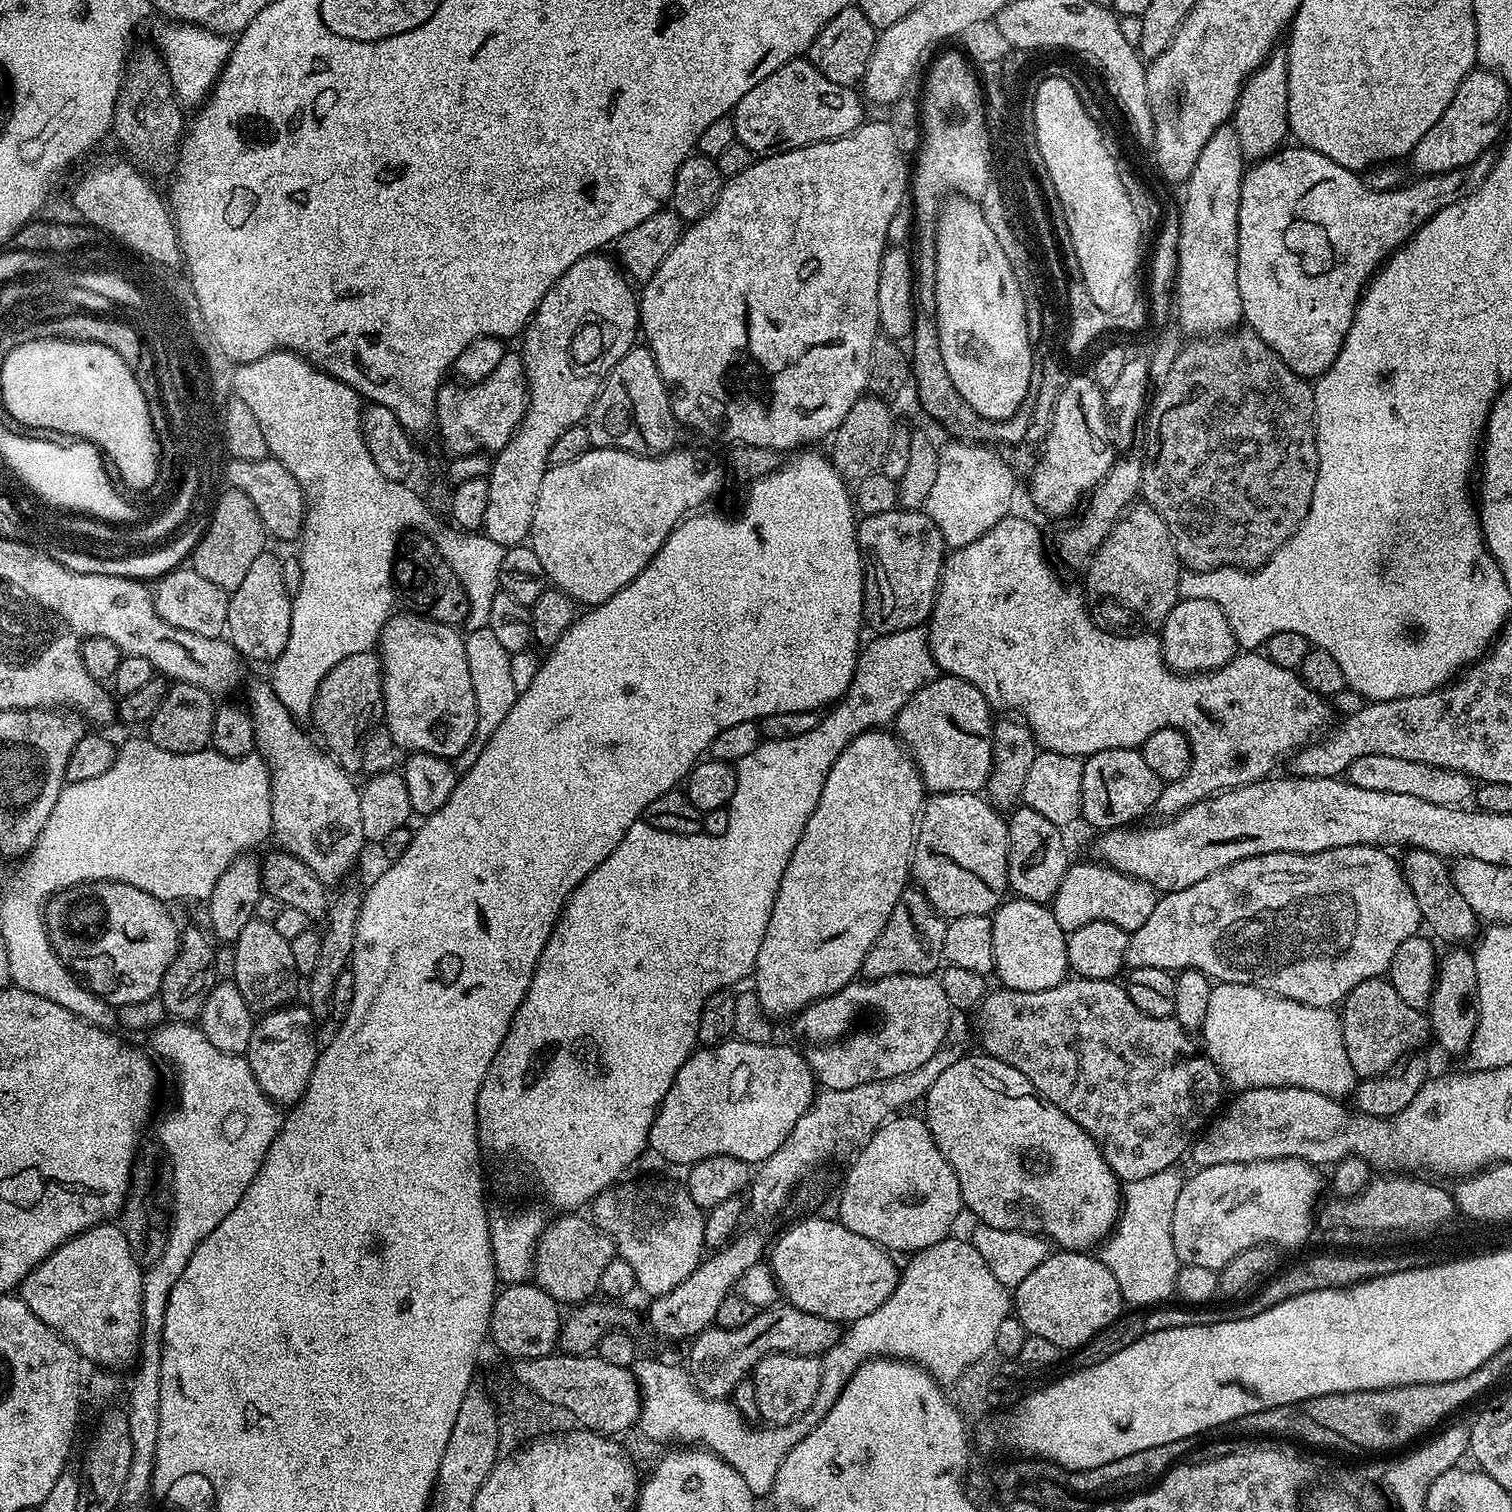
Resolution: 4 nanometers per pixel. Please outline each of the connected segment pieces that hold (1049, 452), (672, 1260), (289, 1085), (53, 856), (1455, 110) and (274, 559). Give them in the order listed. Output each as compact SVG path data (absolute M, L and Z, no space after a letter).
M1091 375L1076 376L1063 385L1058 410L1053 412L1044 438L1044 449L1041 450L1040 461L1032 472L1032 485L1029 486L1028 492L1032 495L1033 506L1042 515L1064 516L1080 499L1081 503L1092 489L1108 477L1108 471L1114 463L1114 445L1108 436L1108 419L1104 413L1104 392L1094 383Z
M652 1180L636 1185L624 1183L617 1182L605 1192L596 1195L590 1205L590 1219L610 1237L612 1245L616 1247L616 1255L621 1256L630 1265L630 1270L634 1270L637 1289L641 1293L644 1291L648 1298L655 1298L686 1282L686 1278L690 1278L690 1274L694 1274L694 1270L700 1265L706 1252L705 1213L692 1201L687 1187L675 1188L674 1185L668 1184L663 1188Z
M283 1006L265 1011L253 1023L246 1059L260 1089L278 1106L291 1106L302 1098L316 1065L318 1043L312 1033L314 1017L307 1007Z
M128 740L119 745L114 766L106 770L106 774L98 774L98 778L89 778L87 782L65 783L58 794L58 802L54 802L54 810L50 810L50 818L46 818L46 826L36 845L27 853L23 861L24 869L15 873L14 879L30 888L32 894L38 894L38 900L49 901L58 892L65 888L73 888L76 884L83 884L90 880L113 880L130 886L138 886L138 890L146 890L154 898L165 902L172 900L200 900L207 901L208 896L218 883L218 878L226 874L226 866L234 862L238 855L252 850L255 844L263 842L267 836L271 837L272 831L272 775L268 772L268 763L259 754L246 756L227 756L215 750L178 754L170 750L162 750L152 740Z
M1474 70L1458 86L1450 106L1422 134L1422 138L1416 143L1410 153L1410 161L1417 168L1417 173L1446 172L1454 170L1458 166L1466 166L1478 158L1478 154L1489 151L1492 143L1501 139L1505 131L1504 123L1508 120L1508 92L1510 86L1495 72L1491 70Z
M265 550L254 558L246 578L230 593L228 598L228 627L226 636L245 661L268 660L274 662L286 650L290 638L292 597L288 596L282 582L281 557Z

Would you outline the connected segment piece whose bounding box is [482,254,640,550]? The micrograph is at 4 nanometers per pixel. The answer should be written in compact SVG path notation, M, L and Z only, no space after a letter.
M608 254L583 256L574 262L574 266L570 266L570 270L566 270L566 274L562 274L554 286L550 286L522 333L524 376L528 379L528 408L510 442L506 442L503 450L495 453L492 460L492 470L487 477L490 502L486 502L486 518L482 529L483 535L489 536L506 550L529 539L534 522L534 506L538 506L538 490L542 490L542 478L550 467L550 446L554 446L562 430L585 423L588 411L592 409L592 403L604 385L604 379L638 340L640 306L637 293L632 293L633 285L618 267L617 261L611 255L604 255Z

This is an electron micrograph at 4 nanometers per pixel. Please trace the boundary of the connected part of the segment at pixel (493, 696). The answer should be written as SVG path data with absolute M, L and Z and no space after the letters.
M480 626L472 633L467 633L464 636L464 649L466 650L466 666L470 666L470 682L474 682L474 702L478 710L478 718L476 733L470 746L466 746L466 750L462 750L462 754L454 758L455 767L460 770L467 770L470 766L474 766L474 762L478 762L478 754L482 754L490 734L498 730L502 718L510 714L510 706L514 706L518 695L516 676L512 673L513 657L506 650L506 646L498 642L494 630L490 630L487 626Z

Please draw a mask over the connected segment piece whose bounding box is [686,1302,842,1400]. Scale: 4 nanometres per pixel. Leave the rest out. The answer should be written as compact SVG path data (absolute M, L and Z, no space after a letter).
M787 1302L757 1311L746 1326L738 1330L726 1330L715 1326L707 1328L691 1341L686 1371L692 1377L696 1389L711 1400L731 1397L738 1382L747 1377L757 1362L775 1352L789 1352L799 1356L820 1356L829 1352L840 1341L842 1328L830 1318L818 1314L806 1314Z

